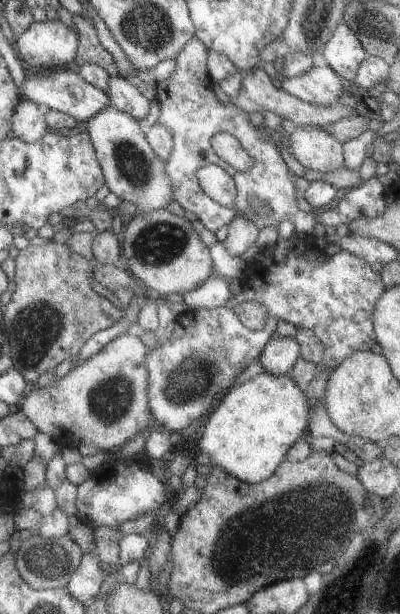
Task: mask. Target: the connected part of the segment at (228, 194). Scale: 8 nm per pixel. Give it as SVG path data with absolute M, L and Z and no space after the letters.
M209 164L195 172L200 190L214 202L229 207L235 197L232 177L220 165Z

